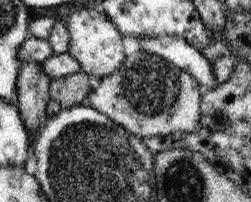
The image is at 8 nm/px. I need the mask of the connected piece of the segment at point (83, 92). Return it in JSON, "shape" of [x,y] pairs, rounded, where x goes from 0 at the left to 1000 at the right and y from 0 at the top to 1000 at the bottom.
{"shape":[[[315,351],[291,371],[243,376],[203,396],[199,490],[235,500],[247,535],[283,525],[315,525],[331,510],[331,490],[347,480],[347,460],[363,450],[355,431],[351,371]]]}

